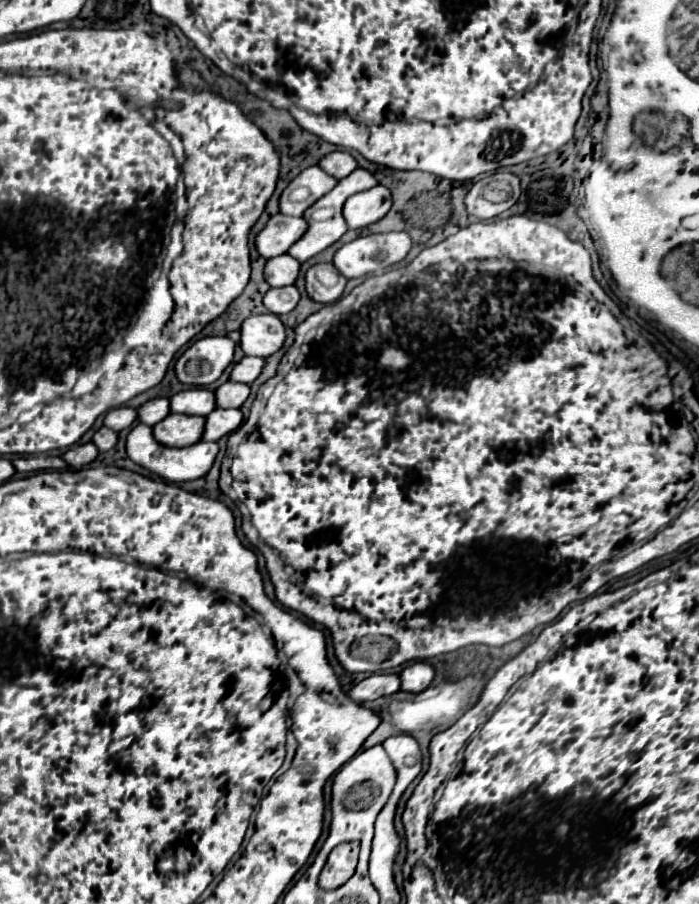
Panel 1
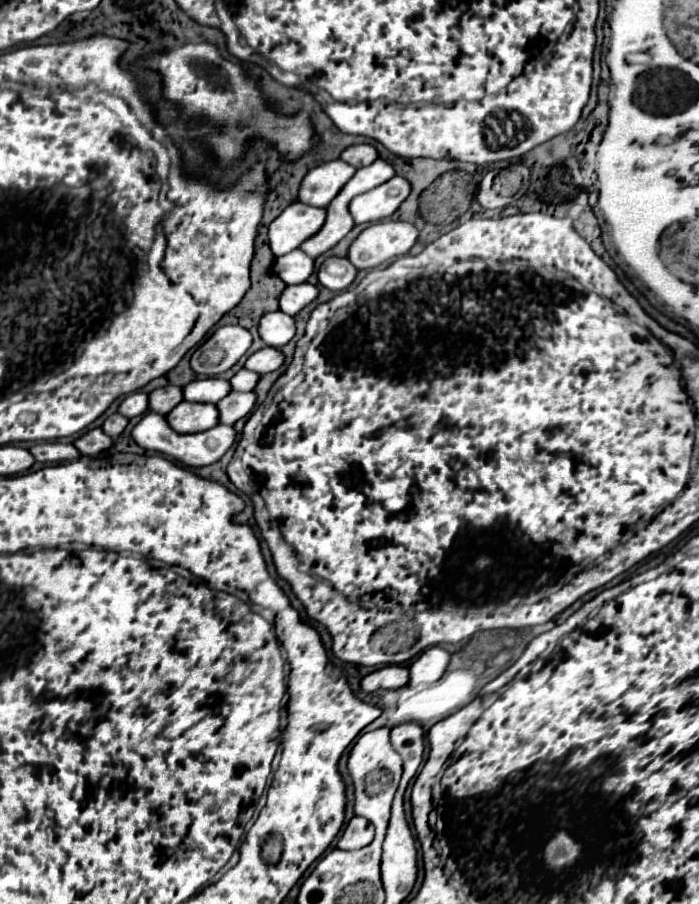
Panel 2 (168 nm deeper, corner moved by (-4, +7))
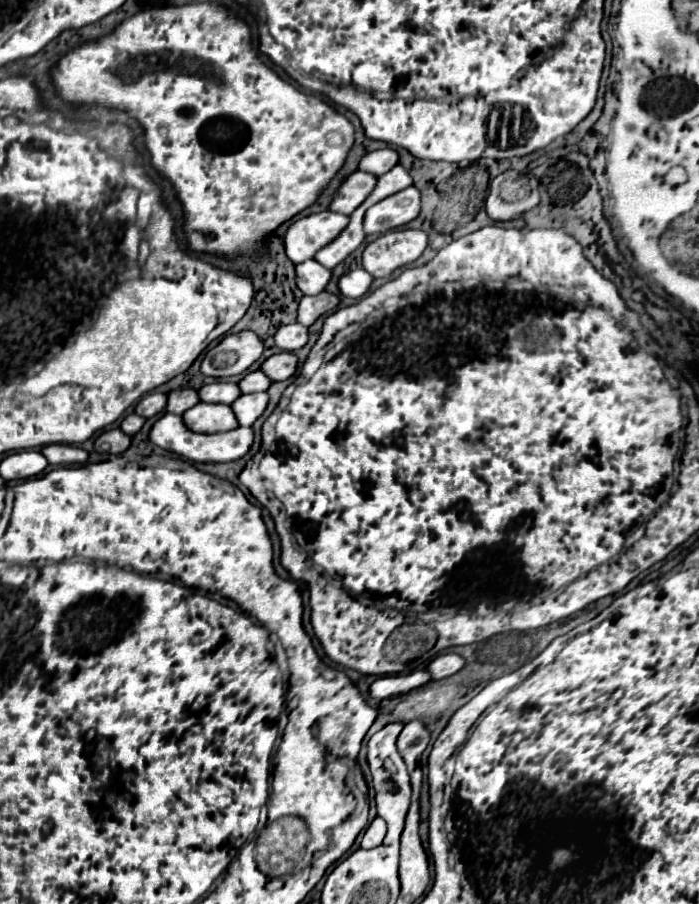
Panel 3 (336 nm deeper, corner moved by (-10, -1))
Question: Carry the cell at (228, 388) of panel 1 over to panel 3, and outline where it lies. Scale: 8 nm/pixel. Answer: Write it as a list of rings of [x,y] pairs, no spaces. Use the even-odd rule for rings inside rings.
[[[261,370],[257,372],[247,372],[245,378],[239,382],[239,388],[241,392],[249,394],[249,392],[263,392],[271,386],[271,378],[267,378]]]

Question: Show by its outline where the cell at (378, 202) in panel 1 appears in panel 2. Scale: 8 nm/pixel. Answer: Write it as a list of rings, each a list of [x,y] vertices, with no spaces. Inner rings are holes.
[[[393,176],[391,180],[379,184],[377,188],[355,196],[349,204],[349,212],[355,220],[355,224],[377,222],[377,220],[389,218],[401,206],[401,202],[407,198],[409,190],[411,190],[411,186],[405,178]]]

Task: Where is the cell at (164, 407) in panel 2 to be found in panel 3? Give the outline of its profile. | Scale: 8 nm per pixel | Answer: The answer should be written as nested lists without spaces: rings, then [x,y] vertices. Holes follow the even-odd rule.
[[[183,388],[183,390],[173,390],[169,392],[167,400],[167,412],[171,414],[183,414],[189,408],[193,408],[199,402],[199,394],[193,388]]]

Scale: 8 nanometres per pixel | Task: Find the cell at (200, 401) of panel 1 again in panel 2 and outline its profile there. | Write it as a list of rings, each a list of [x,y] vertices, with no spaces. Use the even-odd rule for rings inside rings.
[[[203,378],[193,380],[183,388],[183,396],[187,402],[211,402],[217,404],[231,392],[231,384],[221,378]]]

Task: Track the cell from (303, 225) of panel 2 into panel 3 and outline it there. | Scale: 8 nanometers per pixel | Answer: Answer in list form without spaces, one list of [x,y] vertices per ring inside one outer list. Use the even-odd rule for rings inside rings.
[[[319,212],[299,218],[285,234],[285,250],[291,262],[301,264],[311,260],[317,250],[333,242],[349,224],[349,216],[337,212]]]

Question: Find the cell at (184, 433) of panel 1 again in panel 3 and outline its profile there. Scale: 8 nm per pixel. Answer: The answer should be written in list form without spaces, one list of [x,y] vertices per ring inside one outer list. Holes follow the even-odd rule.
[[[199,402],[199,406],[193,406],[183,414],[183,420],[187,428],[201,434],[215,434],[215,432],[227,432],[239,426],[233,408],[227,404],[207,404]]]

